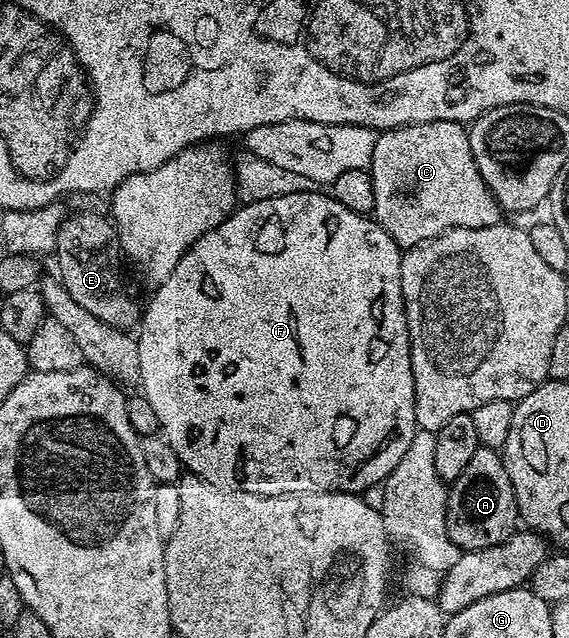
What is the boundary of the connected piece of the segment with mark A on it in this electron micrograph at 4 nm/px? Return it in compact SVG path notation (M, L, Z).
M480 447L476 451L476 455L472 455L472 459L468 459L468 467L464 467L462 474L449 486L446 495L448 539L452 539L455 547L463 551L492 547L508 540L516 531L519 521L516 495L512 491L512 479L508 479L503 454L497 449Z

